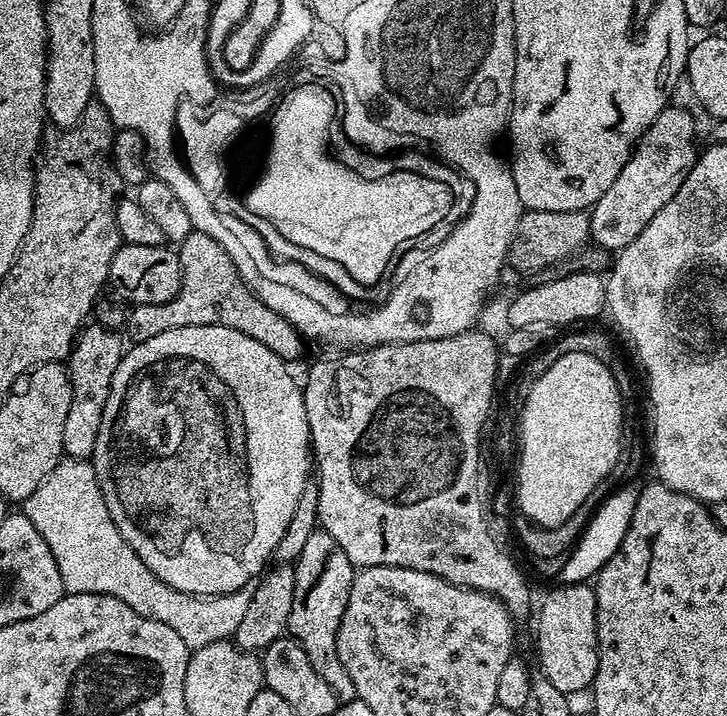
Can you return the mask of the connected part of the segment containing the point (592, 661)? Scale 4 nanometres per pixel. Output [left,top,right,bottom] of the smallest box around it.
[536,583,598,694]

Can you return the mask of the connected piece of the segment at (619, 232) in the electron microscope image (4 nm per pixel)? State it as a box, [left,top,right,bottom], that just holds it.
[591,108,697,250]

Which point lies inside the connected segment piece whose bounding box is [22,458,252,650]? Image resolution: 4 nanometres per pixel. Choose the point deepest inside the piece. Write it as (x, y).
(69, 510)

